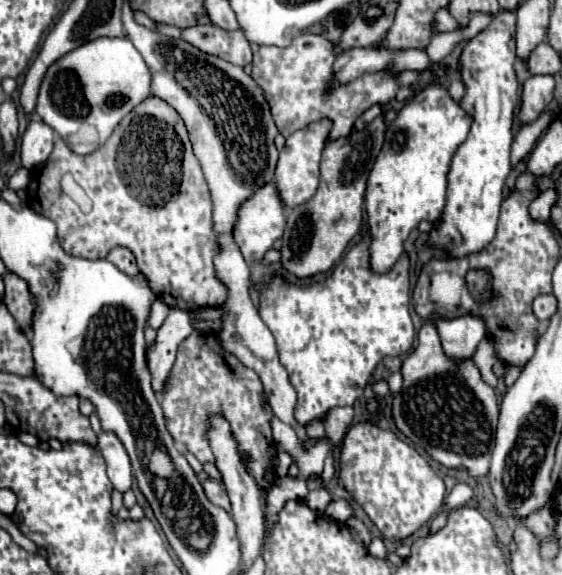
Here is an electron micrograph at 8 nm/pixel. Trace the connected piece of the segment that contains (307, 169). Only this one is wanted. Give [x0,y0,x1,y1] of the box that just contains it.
[276,118,332,208]

